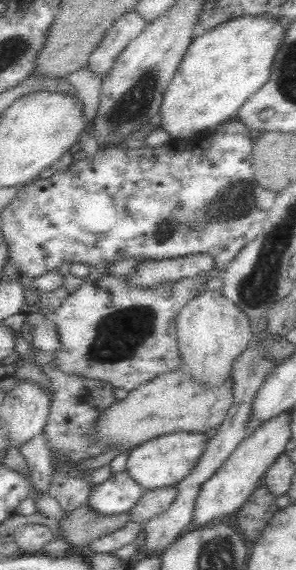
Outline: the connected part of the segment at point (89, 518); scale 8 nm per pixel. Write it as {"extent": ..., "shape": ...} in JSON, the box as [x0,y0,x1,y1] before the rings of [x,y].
{"extent":[59,504,131,549],"shape":[[[85,504],[69,511],[67,520],[59,520],[63,540],[73,549],[85,549],[91,539],[110,533],[112,530],[123,528],[131,522],[129,511],[117,514],[103,514],[91,505]]]}

